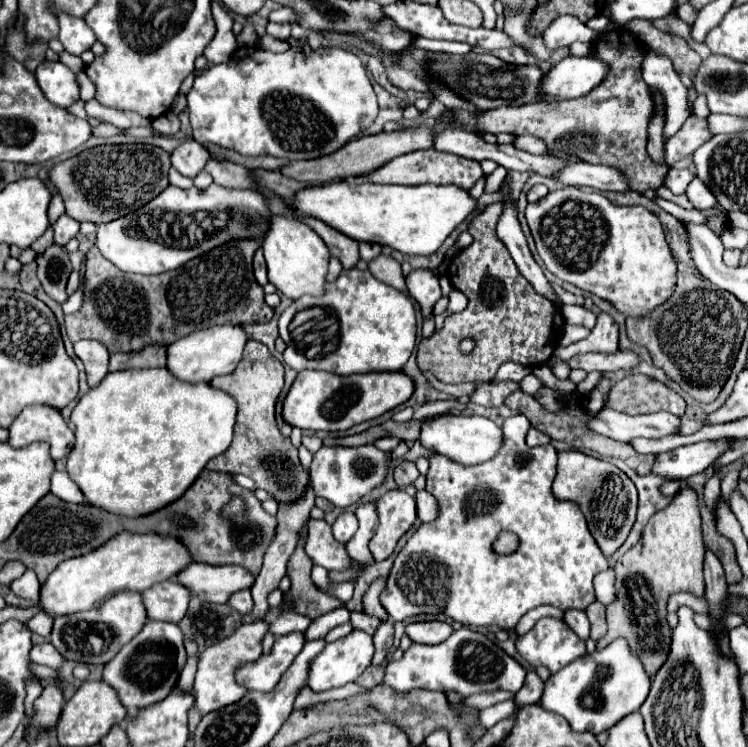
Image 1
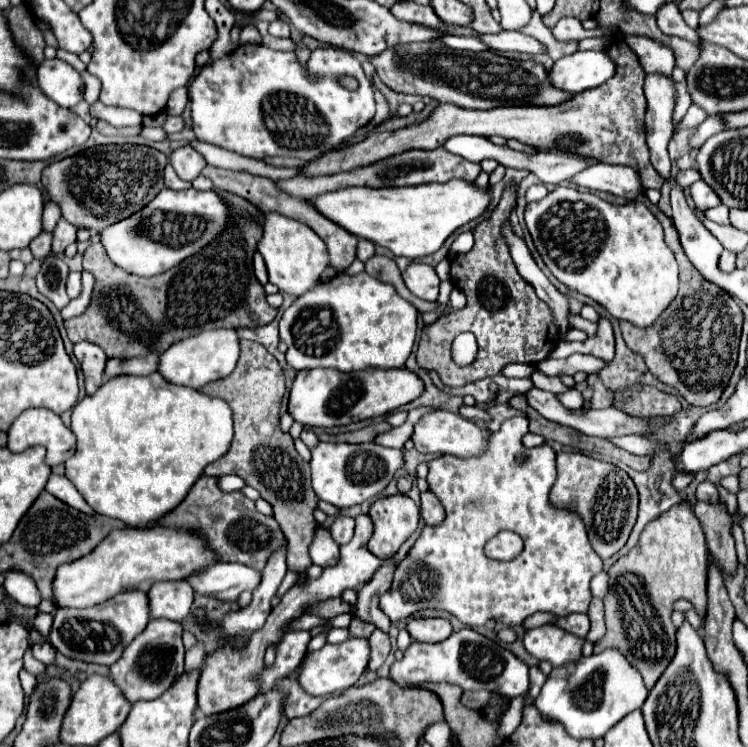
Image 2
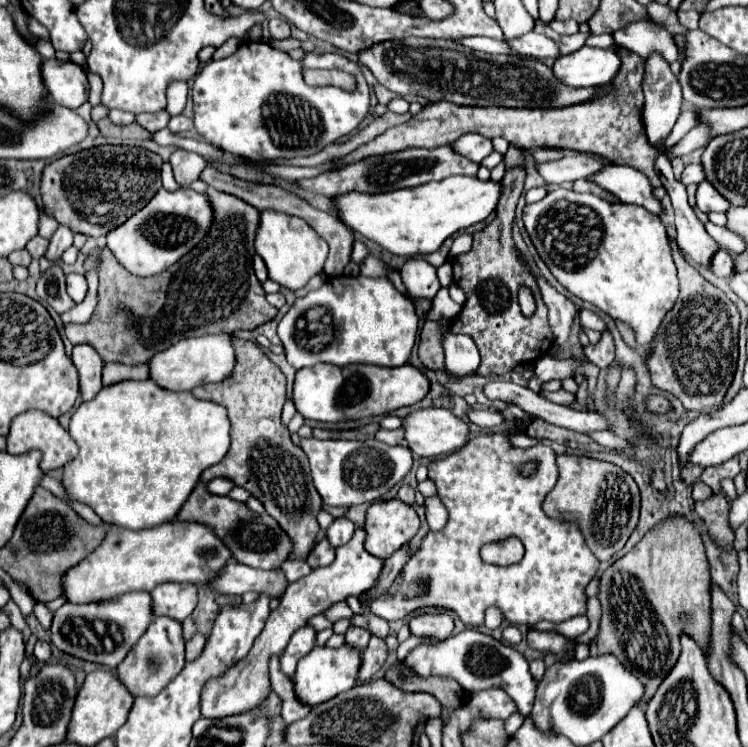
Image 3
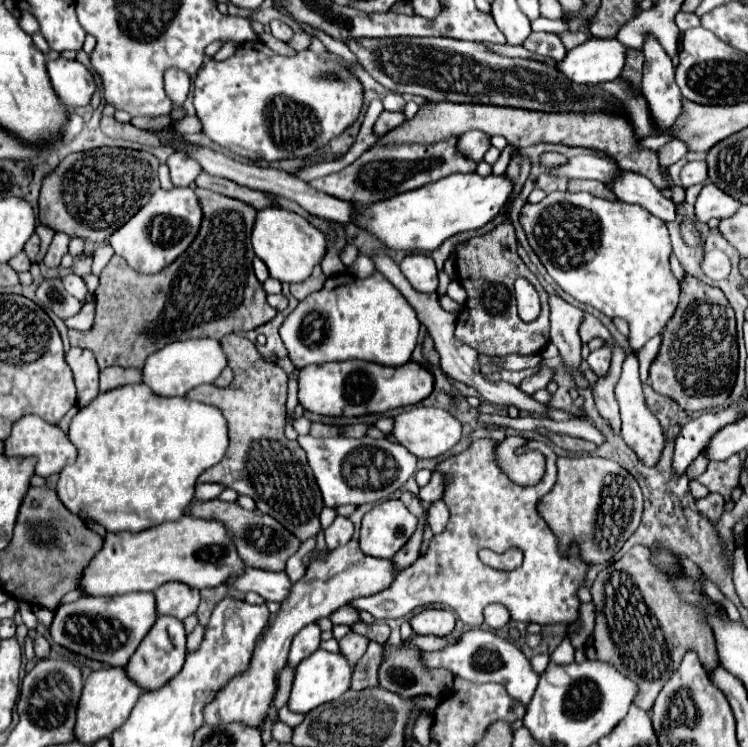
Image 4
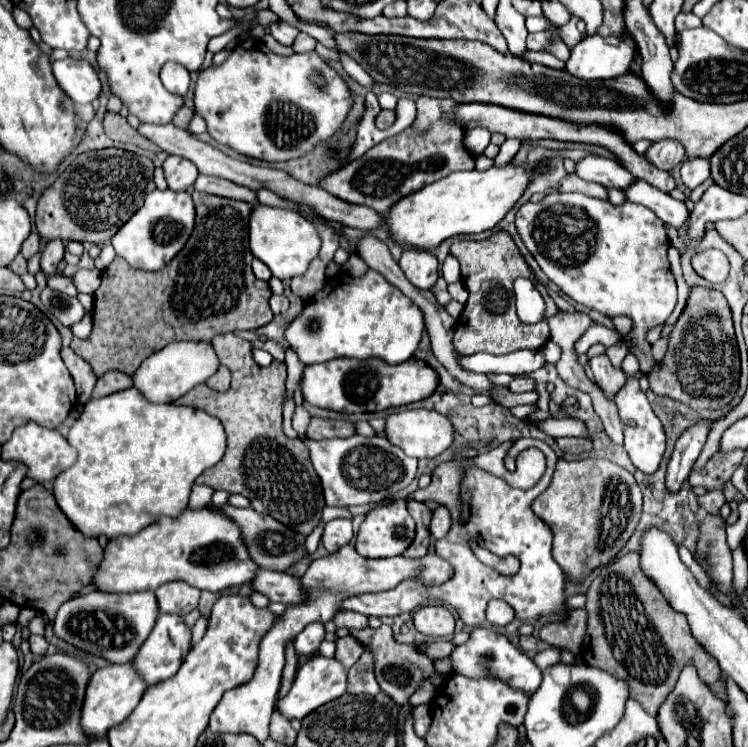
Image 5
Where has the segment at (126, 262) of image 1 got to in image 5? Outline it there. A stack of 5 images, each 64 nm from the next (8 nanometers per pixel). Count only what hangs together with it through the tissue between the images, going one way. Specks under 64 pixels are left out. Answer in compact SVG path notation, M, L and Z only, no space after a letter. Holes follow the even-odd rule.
M154 190L144 200L142 208L112 236L112 246L118 256L122 256L132 268L138 270L160 270L168 264L186 244L192 228L194 228L194 202L186 192L172 190Z

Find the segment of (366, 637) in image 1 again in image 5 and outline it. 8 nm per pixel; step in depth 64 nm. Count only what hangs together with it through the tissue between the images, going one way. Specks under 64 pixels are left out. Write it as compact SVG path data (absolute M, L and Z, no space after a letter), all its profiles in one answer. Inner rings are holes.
M320 654L312 656L302 668L298 668L290 692L288 692L284 698L278 700L278 704L276 704L278 712L280 712L286 720L292 720L292 718L302 720L304 716L308 716L310 712L314 712L314 710L320 708L322 704L332 702L332 700L340 698L340 696L346 692L346 684L348 684L348 682L346 682L346 674L348 674L348 672L344 670L344 666L342 666L338 660L334 660L334 658L324 658L324 656L320 656Z

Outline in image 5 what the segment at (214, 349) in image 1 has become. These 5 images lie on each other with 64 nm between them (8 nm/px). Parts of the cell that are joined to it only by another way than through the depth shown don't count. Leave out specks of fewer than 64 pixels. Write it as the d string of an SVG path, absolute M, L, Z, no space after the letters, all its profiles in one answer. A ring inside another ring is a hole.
M172 342L166 348L162 348L160 352L146 358L140 364L140 368L132 374L132 380L134 380L134 388L140 390L140 394L148 402L154 402L154 404L174 402L180 396L184 396L188 390L192 390L194 386L206 382L206 378L210 378L212 372L216 372L218 364L220 364L220 360L218 360L212 344Z

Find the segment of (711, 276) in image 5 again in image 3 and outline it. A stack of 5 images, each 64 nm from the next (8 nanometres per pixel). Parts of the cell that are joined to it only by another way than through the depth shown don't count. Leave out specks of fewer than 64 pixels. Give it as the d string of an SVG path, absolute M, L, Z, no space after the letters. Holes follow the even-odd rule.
M718 250L710 260L710 272L718 278L726 278L732 274L732 256L724 250Z

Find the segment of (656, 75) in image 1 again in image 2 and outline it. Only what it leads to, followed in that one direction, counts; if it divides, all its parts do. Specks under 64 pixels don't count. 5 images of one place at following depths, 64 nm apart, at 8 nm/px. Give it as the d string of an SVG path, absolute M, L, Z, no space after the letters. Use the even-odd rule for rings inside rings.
M616 32L616 36L620 36L636 52L646 74L654 74L654 72L660 72L666 76L672 74L672 68L674 68L672 48L648 36L632 36L632 34L622 34L622 32ZM676 82L676 92L678 92L678 96L676 96L676 108L674 108L674 124L678 124L682 120L682 116L686 114L686 110L692 104L690 96L688 96L688 90L686 90L684 84Z

